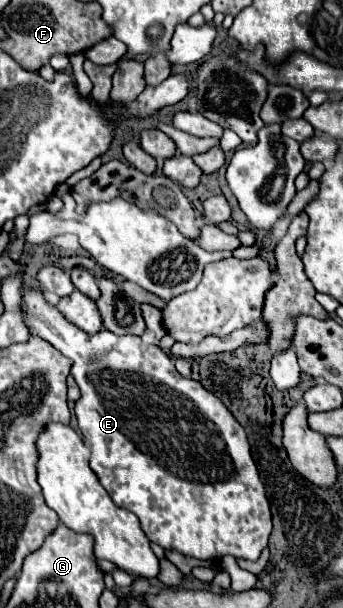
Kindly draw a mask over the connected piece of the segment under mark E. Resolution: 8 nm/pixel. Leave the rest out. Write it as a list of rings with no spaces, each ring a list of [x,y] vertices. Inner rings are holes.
[[[29,289],[23,295],[23,313],[25,313],[25,321],[31,329],[31,333],[49,341],[55,349],[59,349],[73,363],[71,365],[71,375],[75,377],[75,381],[81,389],[81,397],[75,403],[75,415],[77,415],[77,421],[79,421],[79,429],[83,433],[83,441],[91,449],[91,469],[99,477],[101,485],[105,487],[105,491],[109,493],[113,503],[131,511],[133,515],[137,515],[137,519],[141,523],[141,529],[145,531],[149,541],[161,545],[167,551],[177,551],[177,553],[183,553],[187,557],[195,557],[195,559],[201,559],[201,561],[221,561],[225,555],[233,555],[237,559],[243,557],[243,559],[257,561],[261,551],[267,547],[269,535],[271,535],[271,529],[273,529],[271,509],[269,509],[269,499],[267,499],[267,493],[265,493],[265,485],[259,477],[257,465],[255,465],[253,455],[251,455],[247,435],[245,435],[243,427],[237,423],[237,419],[231,415],[231,411],[211,391],[207,391],[199,381],[187,379],[181,373],[177,373],[177,369],[173,365],[173,359],[167,357],[157,345],[143,345],[141,337],[137,337],[137,335],[115,335],[111,331],[99,331],[97,335],[89,337],[79,327],[65,321],[65,317],[55,309],[55,305],[51,305],[41,293],[37,293],[33,289]]]

